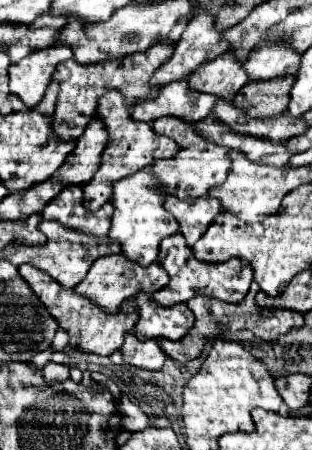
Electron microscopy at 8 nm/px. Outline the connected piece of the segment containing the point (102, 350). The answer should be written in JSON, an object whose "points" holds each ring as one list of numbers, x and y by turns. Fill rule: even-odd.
{"points":[[31,264,19,266,19,274,27,280,31,290,35,290,35,294,41,298,41,302,47,306,47,310,51,310,51,314,53,314,53,318,57,318,59,326,69,332,69,344,83,350,83,352,95,352,95,354,101,354,101,356,109,356,123,346,125,332,135,328,135,322,139,318,137,312,109,314,109,312,101,310,97,304,93,304,89,298,77,294,75,290,63,288,47,272,37,270]]}

